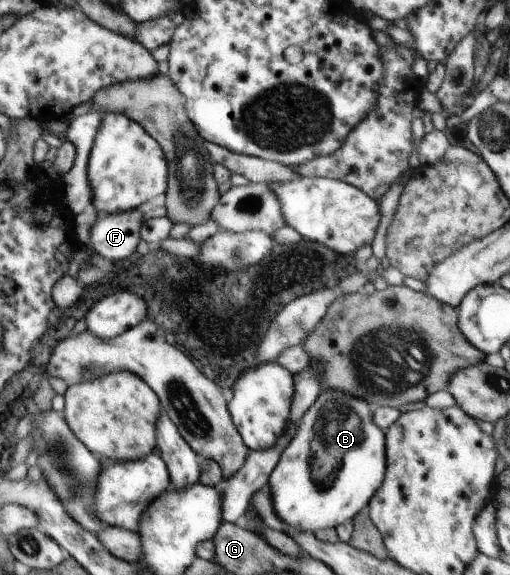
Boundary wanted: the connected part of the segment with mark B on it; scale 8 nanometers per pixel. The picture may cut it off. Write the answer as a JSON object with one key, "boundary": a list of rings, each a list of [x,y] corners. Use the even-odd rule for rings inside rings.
{"boundary":[[[324,389],[312,407],[302,416],[290,445],[282,453],[276,469],[272,471],[268,479],[274,511],[282,523],[288,527],[296,527],[300,531],[314,533],[320,529],[335,528],[337,525],[353,519],[369,504],[374,493],[382,487],[384,475],[386,475],[386,433],[374,423],[373,412],[370,405],[364,399],[358,399],[354,395],[336,391],[336,389]],[[320,439],[324,443],[324,451],[316,451],[316,459],[322,459],[324,453],[334,459],[332,465],[312,465],[312,441]],[[342,465],[336,473],[332,473],[332,479],[326,479],[330,485],[320,487],[314,483],[310,475],[310,467],[336,467]]]}

